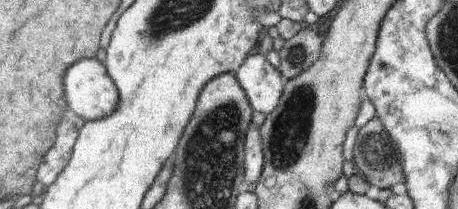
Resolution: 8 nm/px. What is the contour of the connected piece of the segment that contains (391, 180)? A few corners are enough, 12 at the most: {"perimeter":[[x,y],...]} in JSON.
{"perimeter":[[376,117],[359,128],[355,171],[377,188],[405,181]]}

